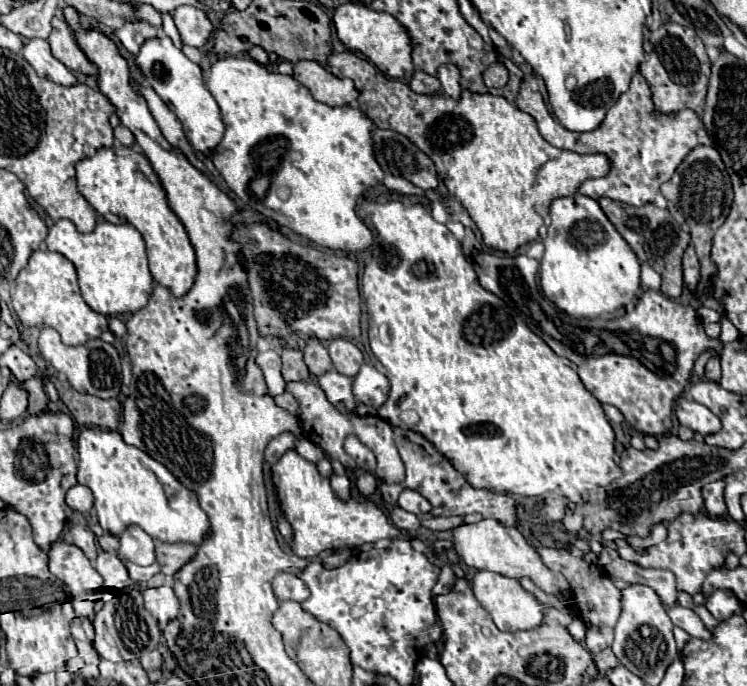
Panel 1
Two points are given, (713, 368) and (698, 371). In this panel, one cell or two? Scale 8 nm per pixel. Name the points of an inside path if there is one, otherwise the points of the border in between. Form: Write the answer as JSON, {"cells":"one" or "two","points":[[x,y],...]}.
{"cells":"two","points":[[704,378],[706,364],[708,363],[708,360],[718,355]]}

